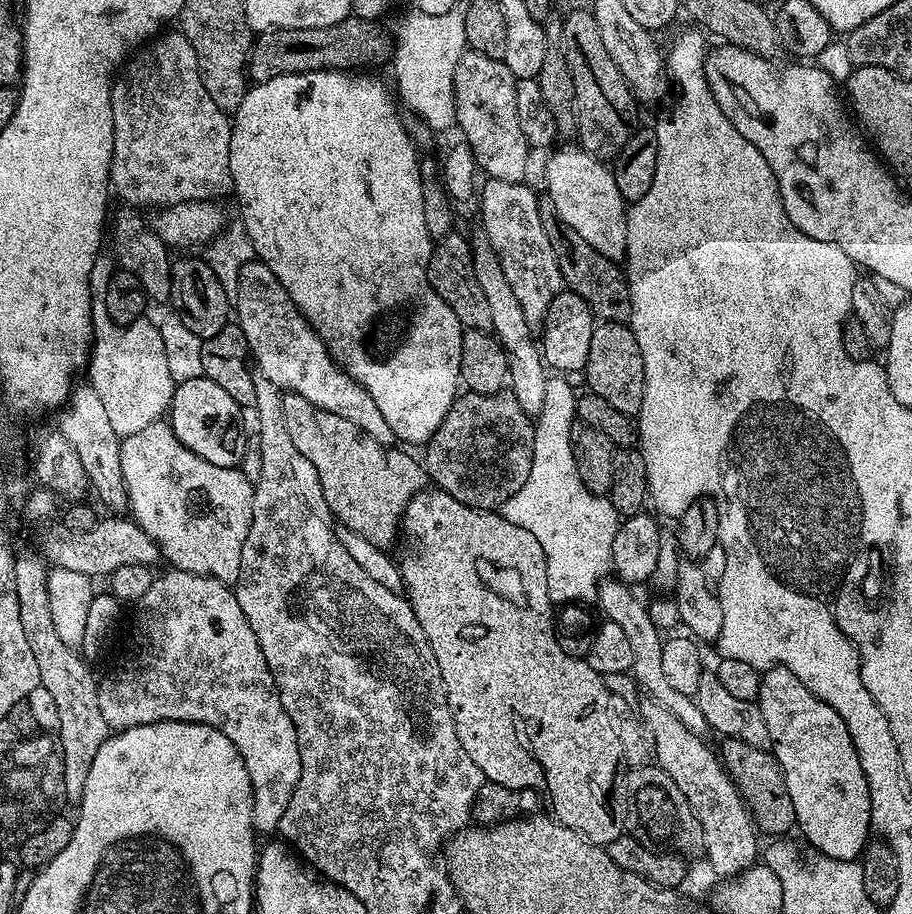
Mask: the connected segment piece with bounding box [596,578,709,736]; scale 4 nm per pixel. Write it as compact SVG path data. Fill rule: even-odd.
M605 578L601 580L600 587L596 590L596 600L600 608L605 613L607 619L618 622L618 627L626 633L626 638L630 641L630 646L634 649L634 662L631 673L636 678L637 684L645 693L648 692L655 703L661 704L670 714L674 714L695 736L704 736L709 731L706 718L702 710L698 710L695 699L686 694L679 693L670 686L662 670L662 650L664 640L660 632L656 629L656 624L652 621L652 616L648 613L648 608L635 596L633 589L619 578Z

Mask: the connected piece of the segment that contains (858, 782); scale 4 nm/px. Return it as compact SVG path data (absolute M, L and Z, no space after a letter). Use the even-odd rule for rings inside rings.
M777 666L761 675L758 703L762 718L766 718L766 730L770 730L770 751L780 763L786 778L786 790L790 790L790 802L794 802L796 828L808 832L808 840L819 855L833 856L836 860L856 860L869 843L868 832L873 831L872 803L870 786L866 782L862 762L858 762L858 750L854 750L846 722L838 710L824 700L817 700L816 695L789 668Z

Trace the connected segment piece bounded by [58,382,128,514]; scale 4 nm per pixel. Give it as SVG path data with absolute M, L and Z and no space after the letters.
M91 383L73 387L62 411L59 413L58 431L70 446L74 446L78 454L78 462L82 462L82 470L86 470L91 491L108 507L112 514L120 514L128 507L128 495L124 489L122 468L120 466L121 437L110 426L110 417L102 407L102 398L92 389Z

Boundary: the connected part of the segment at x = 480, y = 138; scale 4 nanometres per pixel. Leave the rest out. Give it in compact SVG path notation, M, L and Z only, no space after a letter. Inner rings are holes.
M471 50L458 58L454 70L455 127L460 128L464 135L461 137L472 147L477 169L487 179L518 184L528 172L530 149L522 126L518 126L518 106L514 102L516 81L503 60L486 58L486 54Z

